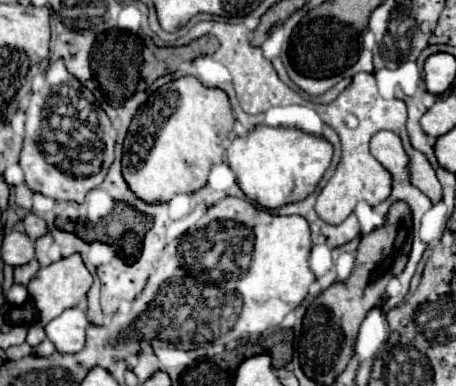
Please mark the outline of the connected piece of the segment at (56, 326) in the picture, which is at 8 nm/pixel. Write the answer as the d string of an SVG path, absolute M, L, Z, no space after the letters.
M70 308L46 326L46 336L60 354L76 354L84 348L88 318L82 308Z

